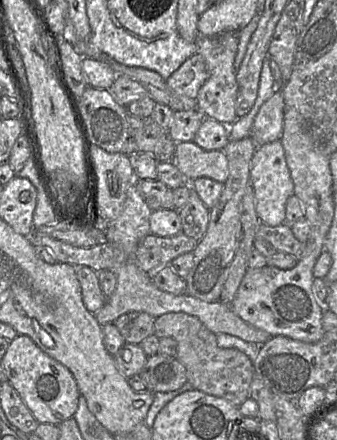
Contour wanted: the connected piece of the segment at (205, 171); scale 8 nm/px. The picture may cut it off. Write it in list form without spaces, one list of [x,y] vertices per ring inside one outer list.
[[[193,141],[176,143],[172,161],[186,182],[206,177],[225,183],[229,175],[228,159],[223,150],[204,150]]]

